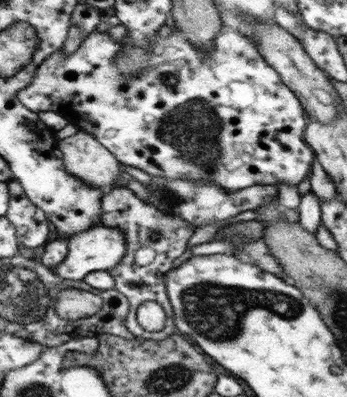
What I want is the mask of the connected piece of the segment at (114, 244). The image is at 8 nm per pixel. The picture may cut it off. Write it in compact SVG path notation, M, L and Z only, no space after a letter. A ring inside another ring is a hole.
M96 225L67 239L67 257L59 266L53 266L53 269L49 269L53 274L57 274L57 278L60 277L64 280L83 281L87 274L96 271L111 271L121 263L121 259L125 257L125 251L127 251L124 232L115 227Z

